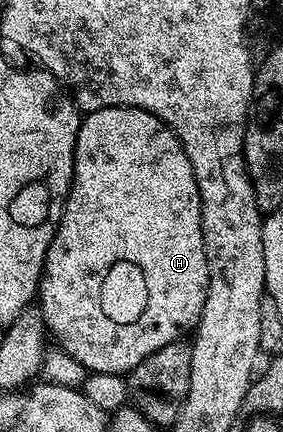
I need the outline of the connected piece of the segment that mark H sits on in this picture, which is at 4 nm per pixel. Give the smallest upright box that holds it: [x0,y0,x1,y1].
[38,106,208,375]

